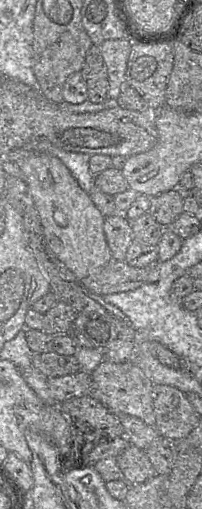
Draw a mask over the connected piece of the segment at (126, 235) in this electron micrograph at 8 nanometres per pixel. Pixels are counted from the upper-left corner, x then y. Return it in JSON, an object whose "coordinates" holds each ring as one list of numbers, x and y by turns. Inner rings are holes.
{"coordinates":[[123,214,112,215,104,219,103,229,113,260,124,261,133,240,131,221]]}

